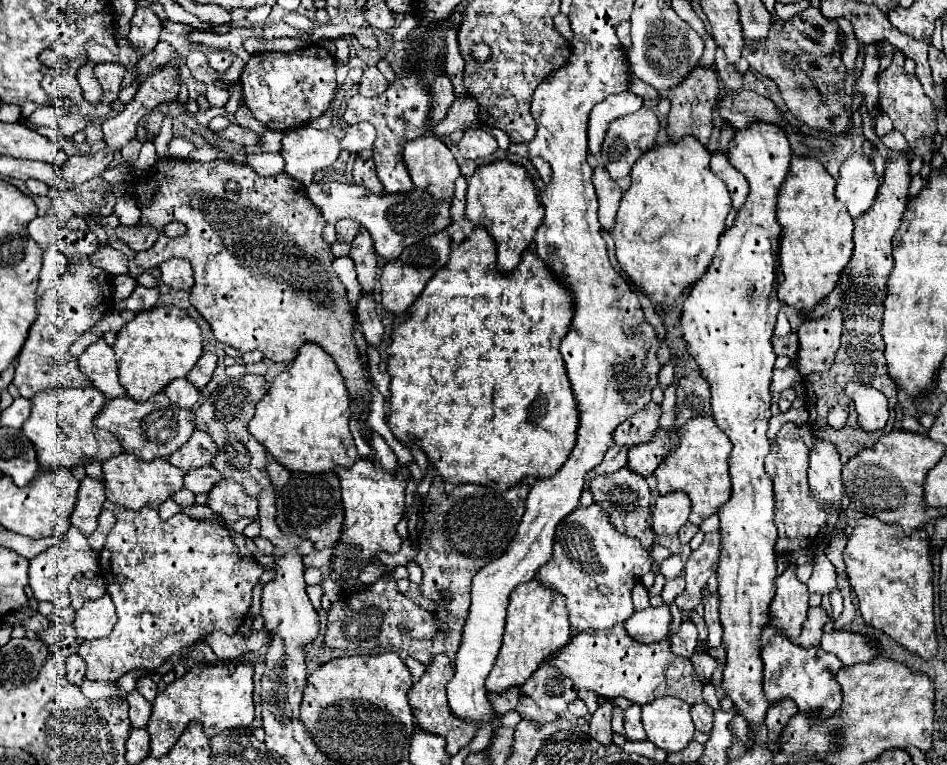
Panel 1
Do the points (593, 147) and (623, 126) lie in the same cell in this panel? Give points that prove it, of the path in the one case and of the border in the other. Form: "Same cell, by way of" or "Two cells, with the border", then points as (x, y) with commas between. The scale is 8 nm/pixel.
Two cells, with the border (598, 156), (601, 153), (602, 143), (610, 123), (618, 119), (618, 117), (635, 113), (640, 107), (644, 106)

